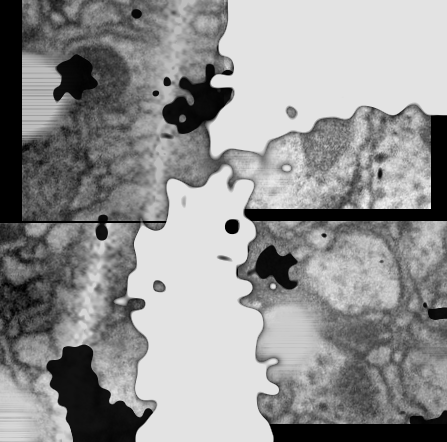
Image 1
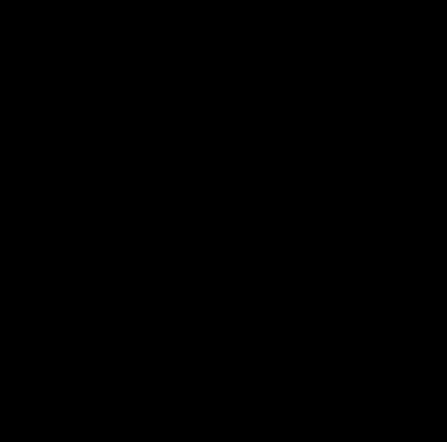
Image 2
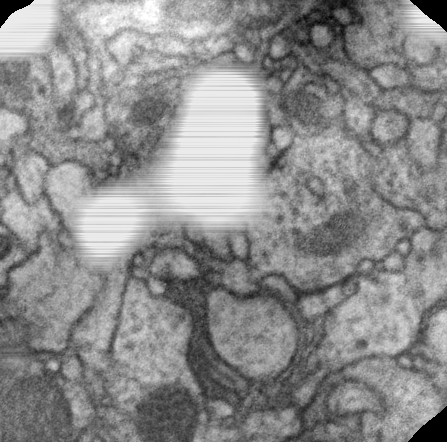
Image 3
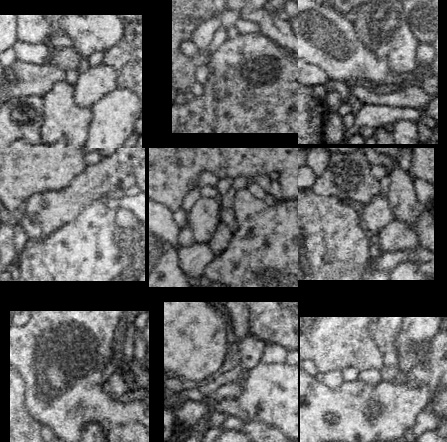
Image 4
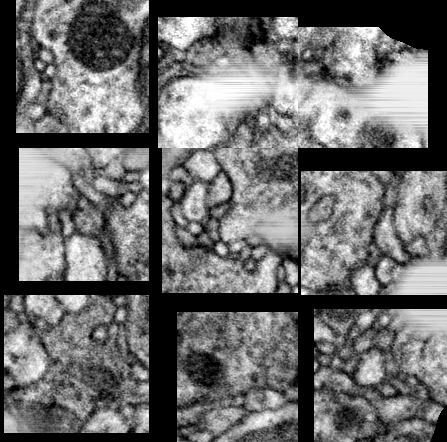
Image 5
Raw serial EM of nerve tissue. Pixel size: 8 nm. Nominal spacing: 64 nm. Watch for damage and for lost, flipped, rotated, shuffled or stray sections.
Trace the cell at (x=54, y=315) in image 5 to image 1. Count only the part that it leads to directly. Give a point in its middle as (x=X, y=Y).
(x=33, y=349)

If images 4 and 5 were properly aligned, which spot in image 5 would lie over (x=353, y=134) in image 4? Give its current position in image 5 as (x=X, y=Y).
(x=322, y=355)

